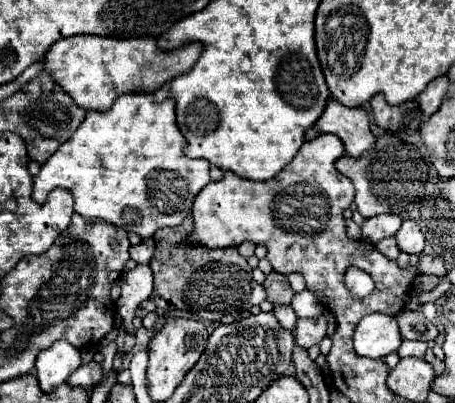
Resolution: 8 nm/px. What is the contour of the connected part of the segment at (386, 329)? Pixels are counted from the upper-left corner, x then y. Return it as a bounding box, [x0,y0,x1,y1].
[353,313,401,359]

